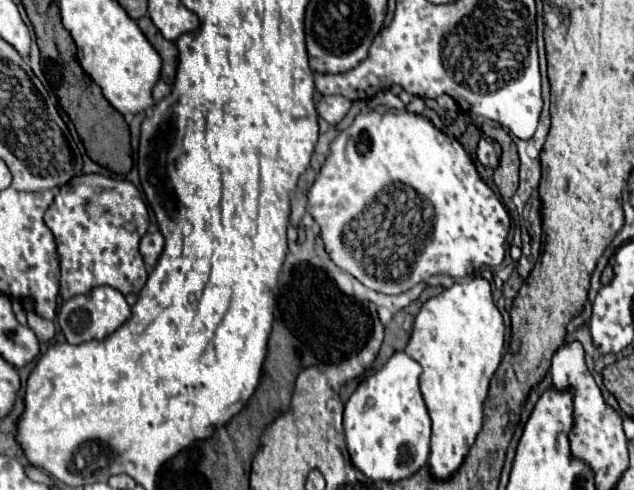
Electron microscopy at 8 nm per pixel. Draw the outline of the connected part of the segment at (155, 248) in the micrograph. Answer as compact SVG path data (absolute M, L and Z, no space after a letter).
M161 232L145 234L145 236L141 238L141 246L139 246L139 250L141 250L143 260L147 262L149 268L153 268L155 262L159 260L159 256L161 256L161 252L163 252L163 244L165 244L165 242L163 242Z

